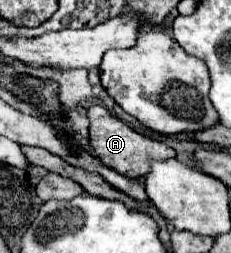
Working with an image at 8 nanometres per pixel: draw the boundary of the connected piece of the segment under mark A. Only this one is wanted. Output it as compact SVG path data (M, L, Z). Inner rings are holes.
M91 106L87 112L87 118L91 122L89 126L89 144L93 150L93 156L97 156L105 166L129 176L129 178L139 178L149 174L149 160L169 160L175 158L175 150L165 146L159 140L151 140L133 128L129 128L125 122L119 118L111 116L103 106Z

